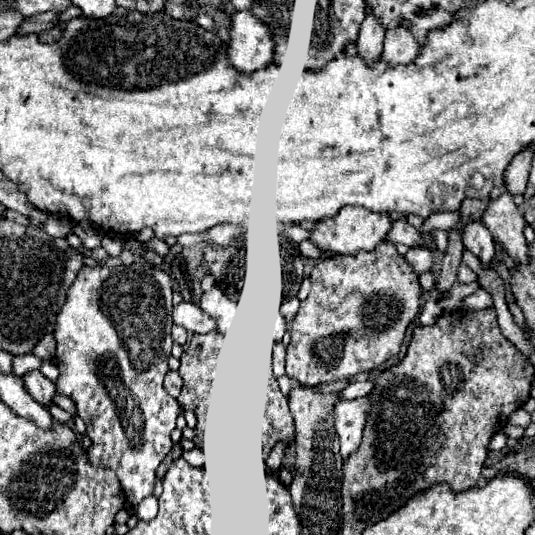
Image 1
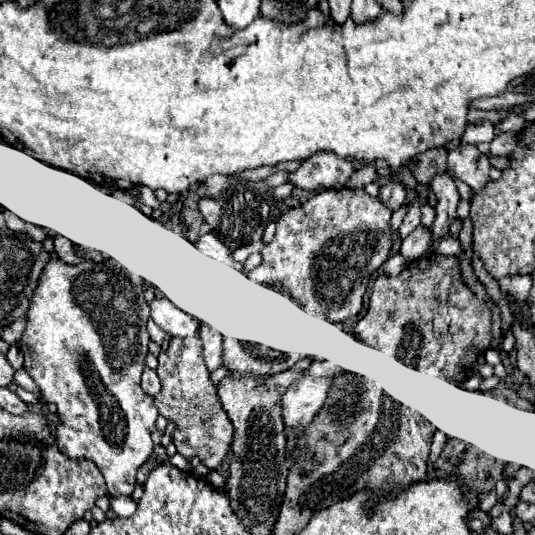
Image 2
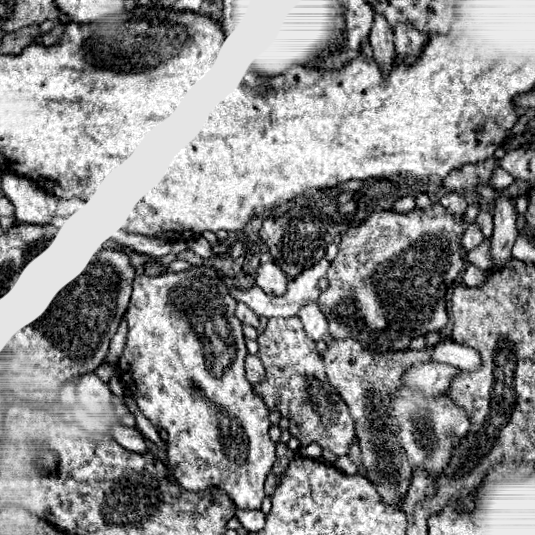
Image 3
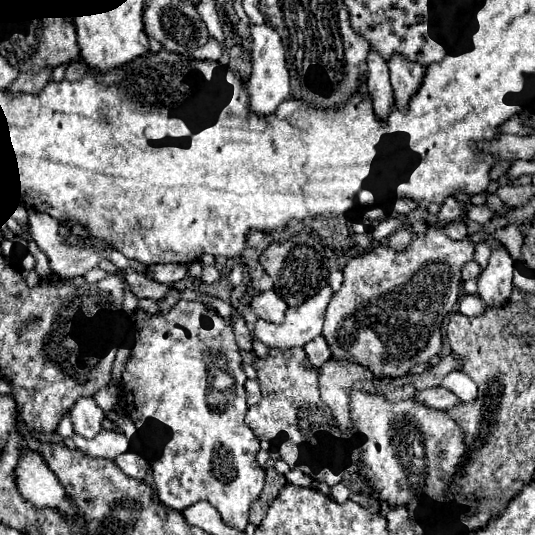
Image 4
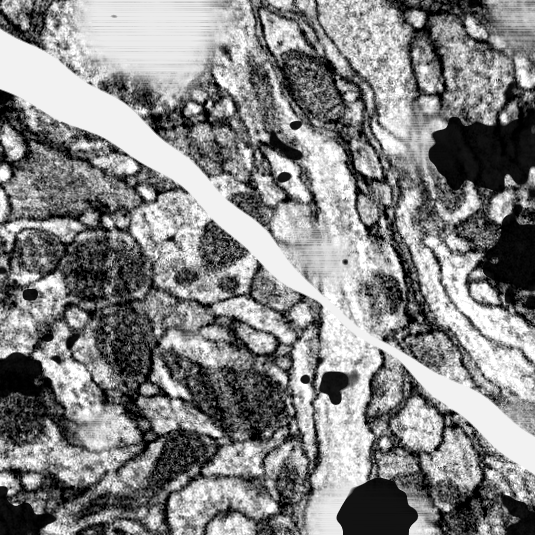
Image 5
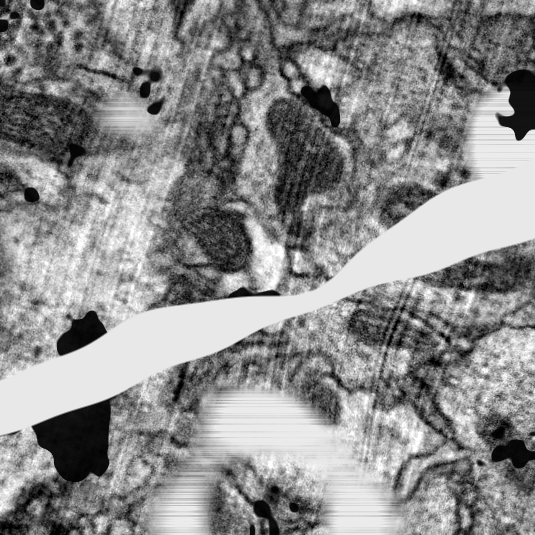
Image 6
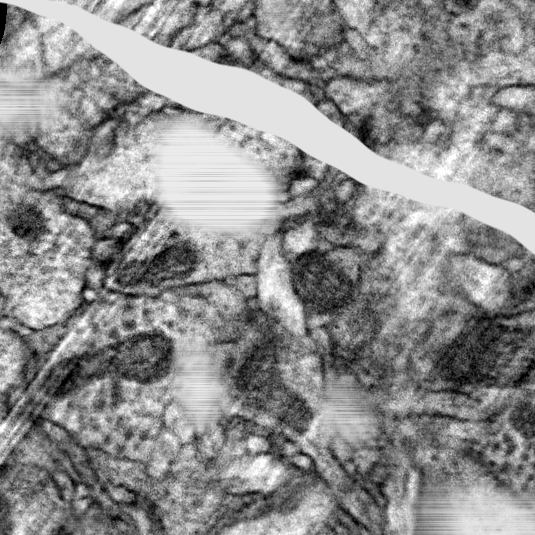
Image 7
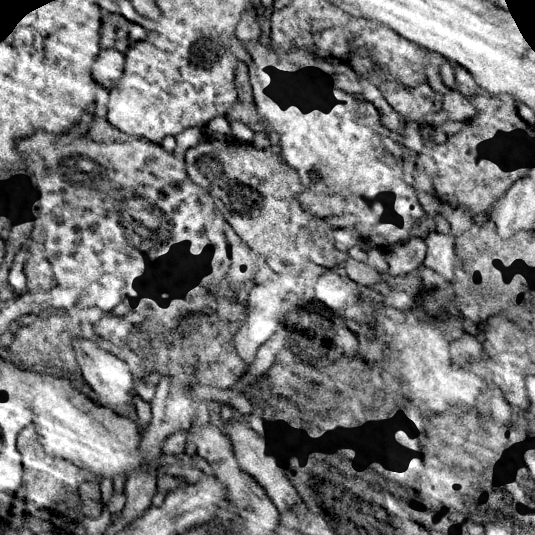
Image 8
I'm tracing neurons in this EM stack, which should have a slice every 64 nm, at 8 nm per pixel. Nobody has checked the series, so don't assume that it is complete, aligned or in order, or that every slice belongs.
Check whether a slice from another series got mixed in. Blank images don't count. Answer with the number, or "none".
5

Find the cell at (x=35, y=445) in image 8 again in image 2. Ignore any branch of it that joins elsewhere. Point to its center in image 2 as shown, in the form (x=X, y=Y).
(x=517, y=221)

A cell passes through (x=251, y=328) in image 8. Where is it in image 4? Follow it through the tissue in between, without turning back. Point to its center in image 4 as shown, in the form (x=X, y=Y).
(x=303, y=324)

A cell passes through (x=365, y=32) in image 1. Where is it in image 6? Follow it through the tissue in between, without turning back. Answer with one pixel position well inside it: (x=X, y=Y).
(x=110, y=89)

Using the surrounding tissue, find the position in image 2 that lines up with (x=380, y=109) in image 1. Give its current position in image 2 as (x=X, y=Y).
(x=350, y=55)

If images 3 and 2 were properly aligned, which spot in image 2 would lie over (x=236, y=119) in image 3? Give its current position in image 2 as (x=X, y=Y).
(x=190, y=78)

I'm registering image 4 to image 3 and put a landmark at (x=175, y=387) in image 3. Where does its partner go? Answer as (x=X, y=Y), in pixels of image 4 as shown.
(x=173, y=413)

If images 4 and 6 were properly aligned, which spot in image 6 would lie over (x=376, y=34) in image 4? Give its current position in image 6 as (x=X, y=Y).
(x=43, y=61)

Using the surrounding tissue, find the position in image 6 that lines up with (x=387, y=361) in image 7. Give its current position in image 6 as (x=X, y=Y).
(x=173, y=152)

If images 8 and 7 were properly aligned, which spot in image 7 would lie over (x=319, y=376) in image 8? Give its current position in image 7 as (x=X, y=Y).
(x=364, y=302)

